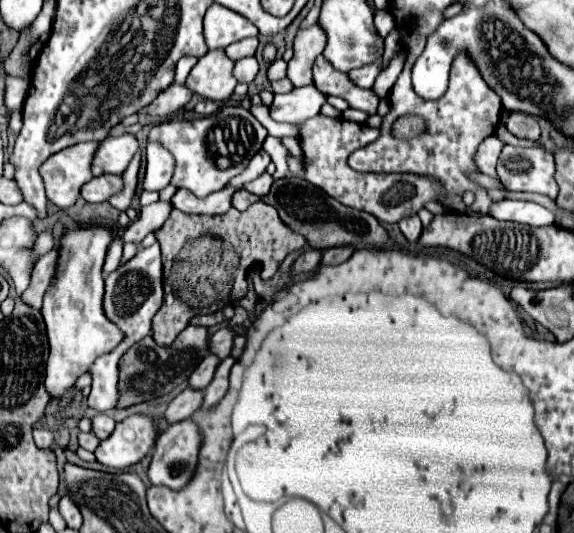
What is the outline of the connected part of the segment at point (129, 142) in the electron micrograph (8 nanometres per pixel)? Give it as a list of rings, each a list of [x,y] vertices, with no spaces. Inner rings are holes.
[[[132,134],[108,136],[100,142],[100,150],[96,150],[96,158],[92,162],[92,174],[102,176],[106,174],[122,174],[132,156],[138,152],[138,142]]]

